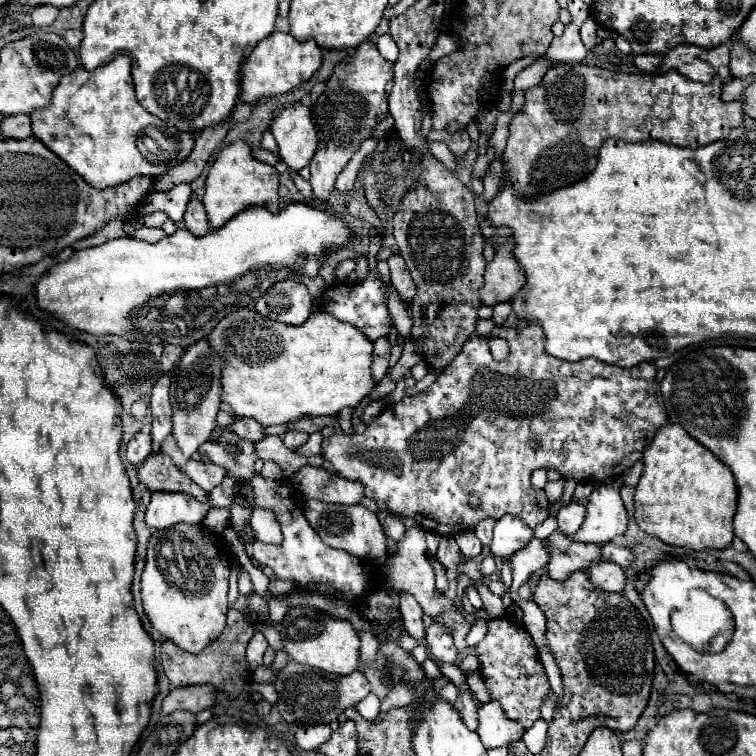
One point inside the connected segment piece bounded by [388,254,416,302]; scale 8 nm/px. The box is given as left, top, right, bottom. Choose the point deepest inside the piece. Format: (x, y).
(401, 279)

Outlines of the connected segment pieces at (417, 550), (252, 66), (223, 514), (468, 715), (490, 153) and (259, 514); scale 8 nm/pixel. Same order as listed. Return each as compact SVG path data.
M420 526L406 530L404 538L398 542L396 552L388 556L388 560L384 562L380 572L386 580L386 584L390 584L390 588L394 588L396 592L414 594L416 600L420 602L420 606L424 608L424 612L430 614L432 618L446 612L446 608L454 608L454 604L450 600L446 600L434 586L434 568L430 566L430 562L426 558L426 538L424 538L424 530Z
M274 32L266 40L262 40L254 52L248 56L244 66L240 68L240 94L238 100L242 104L258 104L264 98L272 98L278 94L288 94L302 82L310 80L310 76L322 64L322 50L314 40L298 42L288 32Z
M212 508L202 522L202 526L214 534L222 534L222 530L230 524L230 508Z
M468 686L458 688L458 698L456 698L456 702L454 702L452 706L458 710L460 718L464 720L464 724L466 724L470 730L476 730L476 728L478 728L478 706L480 706L480 702L478 702L476 696L468 690Z
M489 147L486 154L478 156L474 168L472 168L472 178L484 180L484 172L486 172L486 166L488 166L488 162L491 162L494 159L494 155L494 148Z
M254 508L252 510L252 518L250 518L250 526L252 526L254 536L256 536L258 542L282 544L280 524L278 524L278 520L276 520L272 510L268 510L268 508Z

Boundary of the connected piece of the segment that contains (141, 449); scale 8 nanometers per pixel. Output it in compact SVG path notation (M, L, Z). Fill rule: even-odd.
M138 432L130 442L128 442L128 448L126 448L126 458L128 462L132 462L134 466L142 464L152 452L152 440L150 440L150 434L146 432Z

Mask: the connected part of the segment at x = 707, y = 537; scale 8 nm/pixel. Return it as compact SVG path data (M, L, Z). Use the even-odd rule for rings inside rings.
M666 424L644 450L644 472L636 486L636 524L664 544L690 550L728 548L734 538L732 520L738 504L736 480L710 450L702 448L676 424Z

